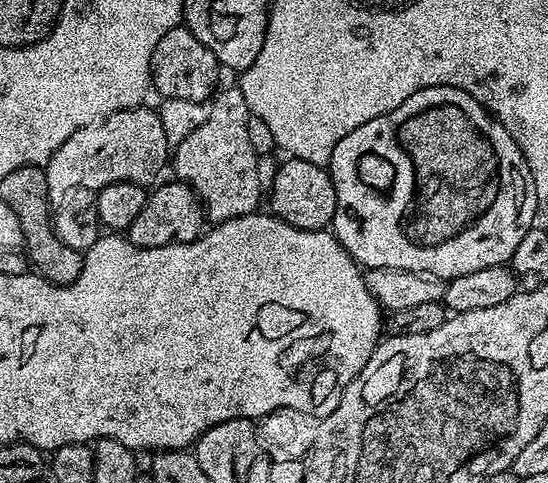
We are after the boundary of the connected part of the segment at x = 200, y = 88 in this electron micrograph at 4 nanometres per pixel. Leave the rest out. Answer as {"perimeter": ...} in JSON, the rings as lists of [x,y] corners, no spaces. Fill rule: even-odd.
{"perimeter":[[[180,25],[169,29],[169,33],[165,33],[161,41],[157,41],[157,49],[153,49],[151,87],[159,90],[158,94],[165,99],[206,103],[220,86],[219,71],[221,72],[221,65],[214,53],[205,49],[205,45],[201,45],[201,41],[193,37],[186,25]]]}

